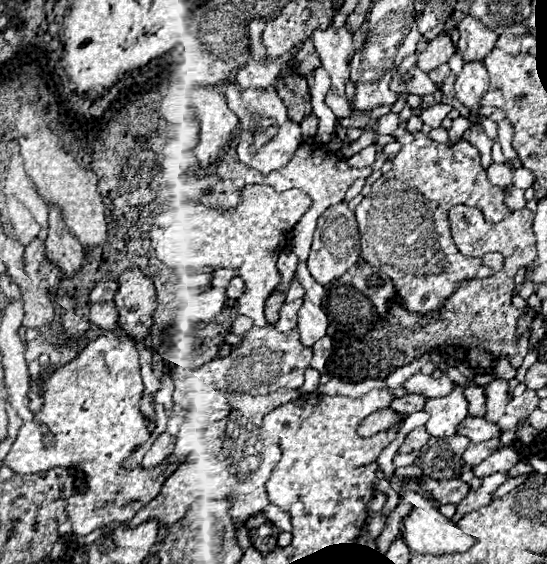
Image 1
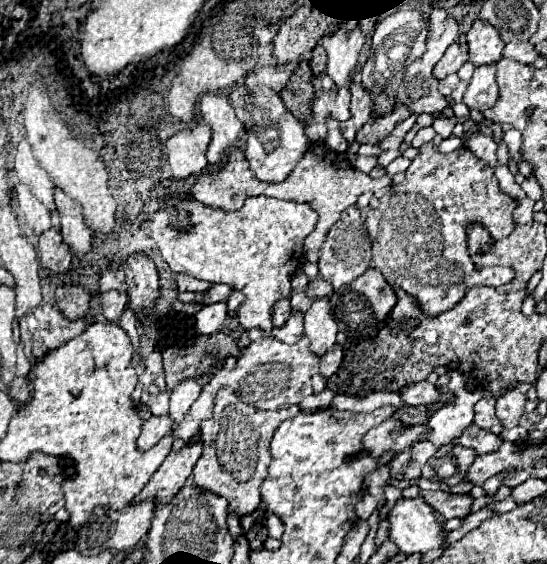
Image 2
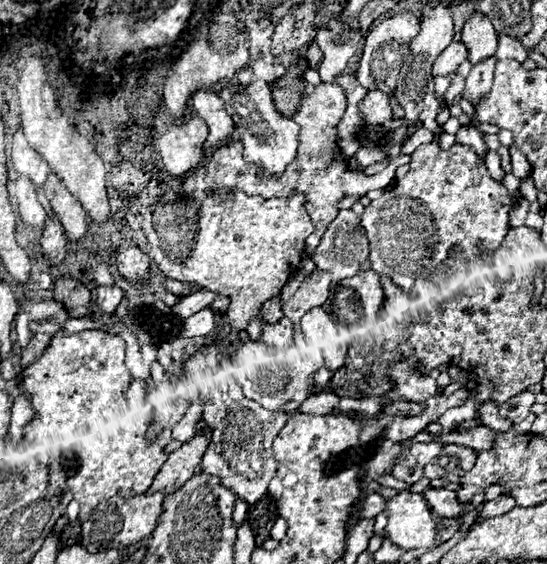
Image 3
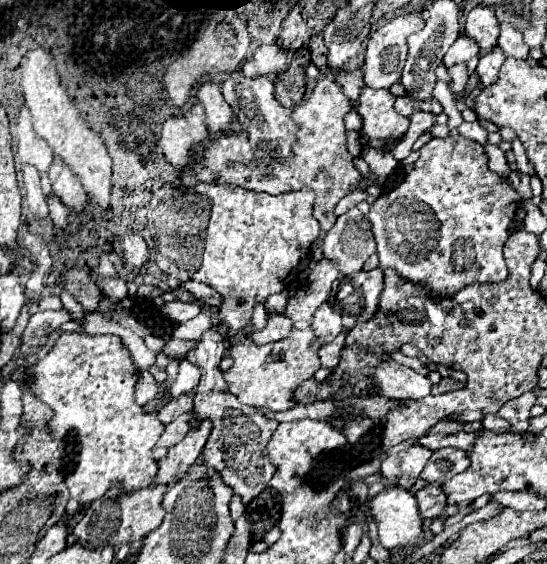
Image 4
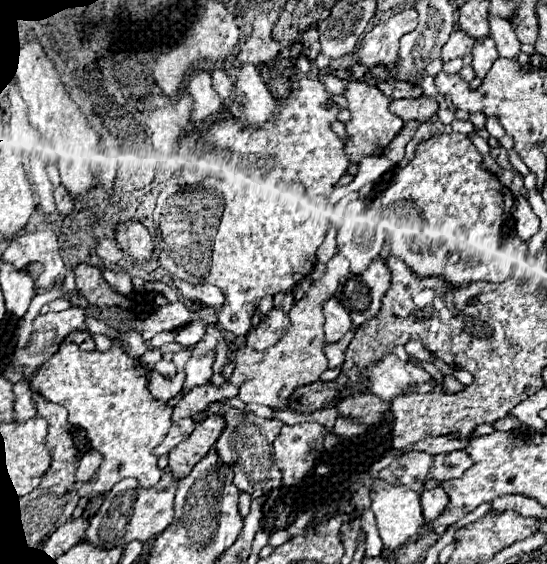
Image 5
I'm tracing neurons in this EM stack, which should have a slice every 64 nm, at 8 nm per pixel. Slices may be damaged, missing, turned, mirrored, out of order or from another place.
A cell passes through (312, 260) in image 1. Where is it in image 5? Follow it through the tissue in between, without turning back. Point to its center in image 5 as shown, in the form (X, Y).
(360, 240)

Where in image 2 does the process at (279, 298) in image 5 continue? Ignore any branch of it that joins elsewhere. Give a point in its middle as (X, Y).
(281, 313)

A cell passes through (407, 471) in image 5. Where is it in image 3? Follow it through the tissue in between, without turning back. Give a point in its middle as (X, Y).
(411, 468)

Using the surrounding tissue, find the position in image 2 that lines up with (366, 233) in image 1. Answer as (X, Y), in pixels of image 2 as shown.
(375, 245)

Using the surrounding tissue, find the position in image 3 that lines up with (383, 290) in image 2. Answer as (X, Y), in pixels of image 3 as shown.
(378, 292)

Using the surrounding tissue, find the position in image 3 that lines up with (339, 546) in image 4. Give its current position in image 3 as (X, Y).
(344, 544)

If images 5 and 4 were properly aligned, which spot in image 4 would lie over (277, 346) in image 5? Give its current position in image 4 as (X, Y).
(270, 345)

